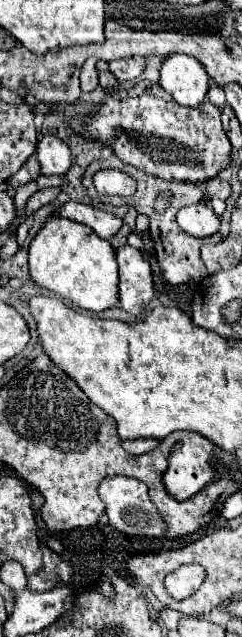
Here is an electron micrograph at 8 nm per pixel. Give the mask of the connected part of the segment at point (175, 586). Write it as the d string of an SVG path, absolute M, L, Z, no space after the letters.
M199 564L184 565L178 570L168 573L166 591L174 599L186 599L194 591L200 589L204 579L206 579L206 571Z

